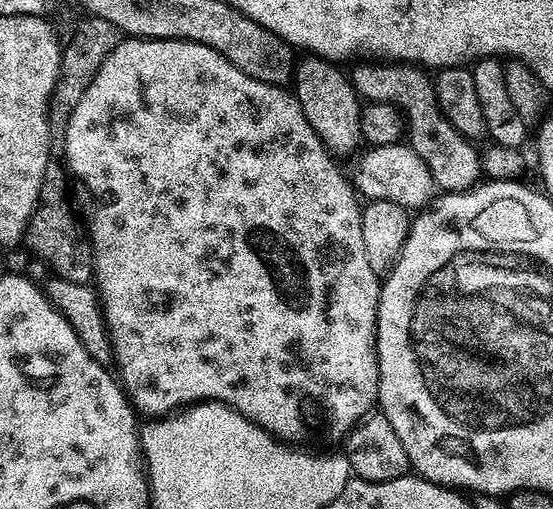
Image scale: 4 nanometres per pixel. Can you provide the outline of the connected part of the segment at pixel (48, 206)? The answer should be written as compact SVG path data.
M56 159L49 160L42 179L40 198L36 201L36 209L28 221L23 244L29 245L52 268L51 272L55 276L66 279L70 283L87 285L94 277L90 229L85 218L83 221L72 206L72 197L68 194L70 177L65 166L61 162L60 165Z

